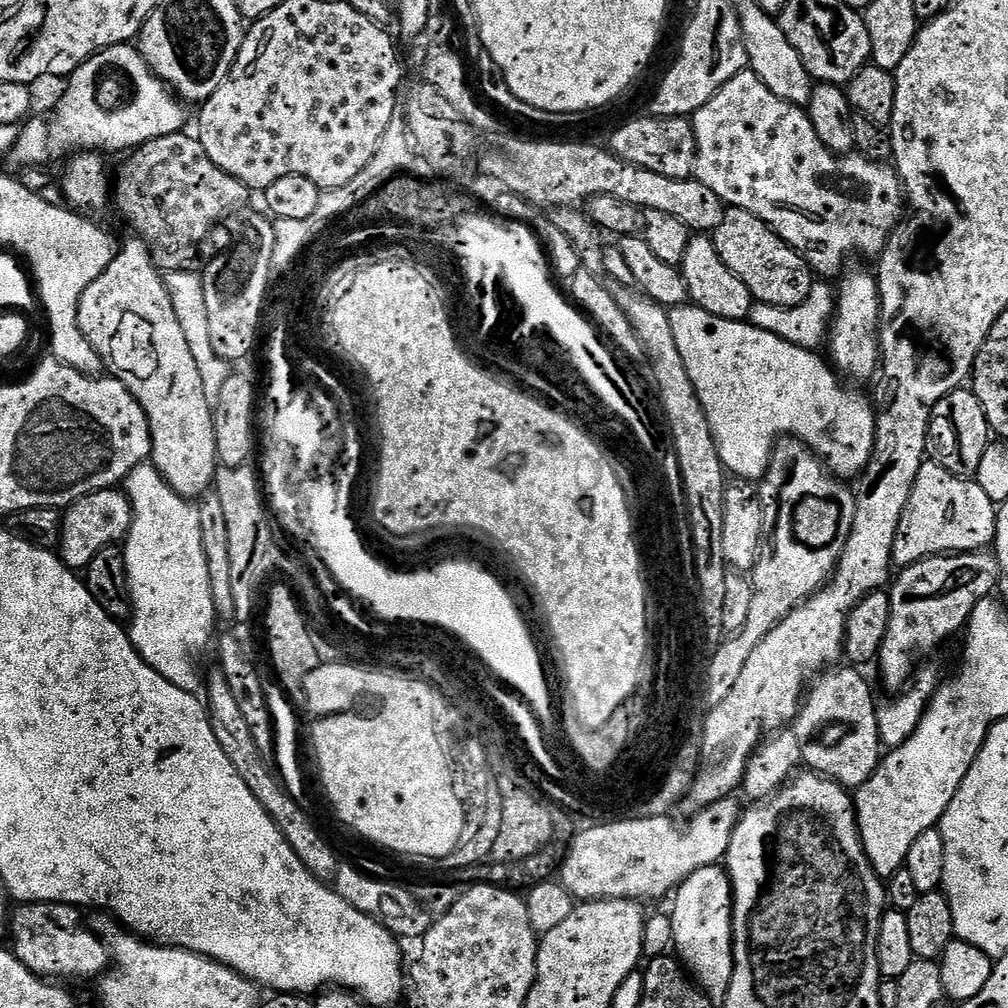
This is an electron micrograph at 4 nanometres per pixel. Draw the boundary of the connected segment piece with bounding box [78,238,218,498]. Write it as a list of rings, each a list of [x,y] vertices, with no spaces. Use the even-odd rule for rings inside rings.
[[[131,238],[124,244],[124,249],[117,251],[112,257],[110,266],[94,282],[90,282],[88,289],[82,294],[80,305],[78,306],[78,326],[82,330],[84,337],[94,346],[96,353],[100,355],[103,367],[115,379],[121,380],[130,390],[130,394],[142,406],[142,410],[148,419],[150,434],[152,435],[152,454],[151,463],[155,464],[156,469],[162,474],[162,478],[168,485],[185,498],[199,498],[213,487],[216,479],[216,469],[218,461],[216,458],[216,418],[214,415],[214,405],[206,402],[206,393],[202,391],[202,378],[198,375],[198,365],[194,362],[194,357],[190,354],[190,346],[186,346],[186,334],[182,334],[182,326],[178,326],[178,314],[174,314],[174,304],[170,302],[168,287],[164,284],[164,276],[158,267],[154,254],[144,245],[144,241],[139,238]]]

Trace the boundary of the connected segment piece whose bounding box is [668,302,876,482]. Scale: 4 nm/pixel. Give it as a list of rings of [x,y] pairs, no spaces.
[[[691,302],[671,309],[668,317],[670,330],[674,330],[674,342],[678,342],[678,354],[682,354],[686,374],[700,399],[718,454],[733,477],[749,482],[763,481],[778,438],[795,438],[807,444],[822,458],[827,471],[837,478],[859,477],[868,467],[876,441],[873,401],[847,388],[852,386],[842,382],[831,363],[823,355],[819,356],[819,351],[794,346],[774,334],[766,334],[766,330],[758,330],[750,322],[715,316]]]

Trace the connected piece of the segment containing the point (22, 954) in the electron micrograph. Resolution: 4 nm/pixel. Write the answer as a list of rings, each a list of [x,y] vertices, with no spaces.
[[[21,903],[19,908],[20,912],[13,911],[10,916],[11,947],[16,957],[35,976],[64,981],[72,980],[75,976],[99,977],[109,971],[108,948],[96,937],[95,932],[80,925],[81,913],[75,904]]]

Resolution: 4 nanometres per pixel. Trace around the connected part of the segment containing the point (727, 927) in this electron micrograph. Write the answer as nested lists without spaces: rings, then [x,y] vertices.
[[[711,864],[684,879],[675,889],[676,901],[670,907],[674,926],[674,952],[681,965],[694,977],[701,992],[711,998],[713,1005],[723,1005],[728,996],[730,982],[734,974],[734,954],[732,953],[732,879],[723,867]]]

